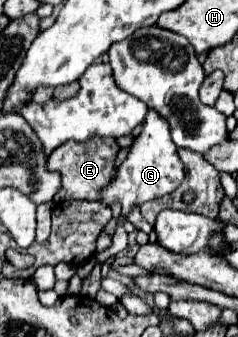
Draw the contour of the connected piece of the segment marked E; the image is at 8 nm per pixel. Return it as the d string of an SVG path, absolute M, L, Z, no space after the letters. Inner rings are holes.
M90 138L86 142L66 142L58 146L48 156L48 170L62 176L62 186L54 196L54 202L64 200L100 200L102 188L110 184L114 160L116 160L116 140L114 138Z

